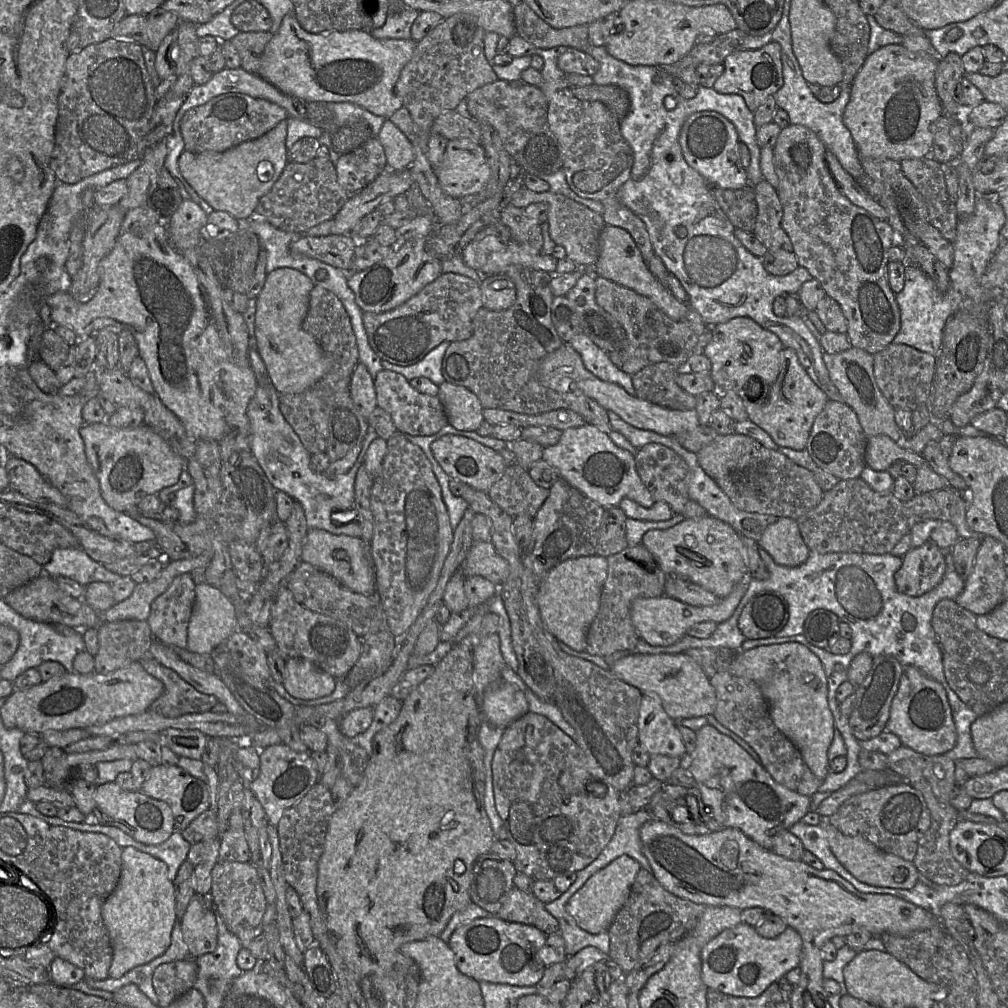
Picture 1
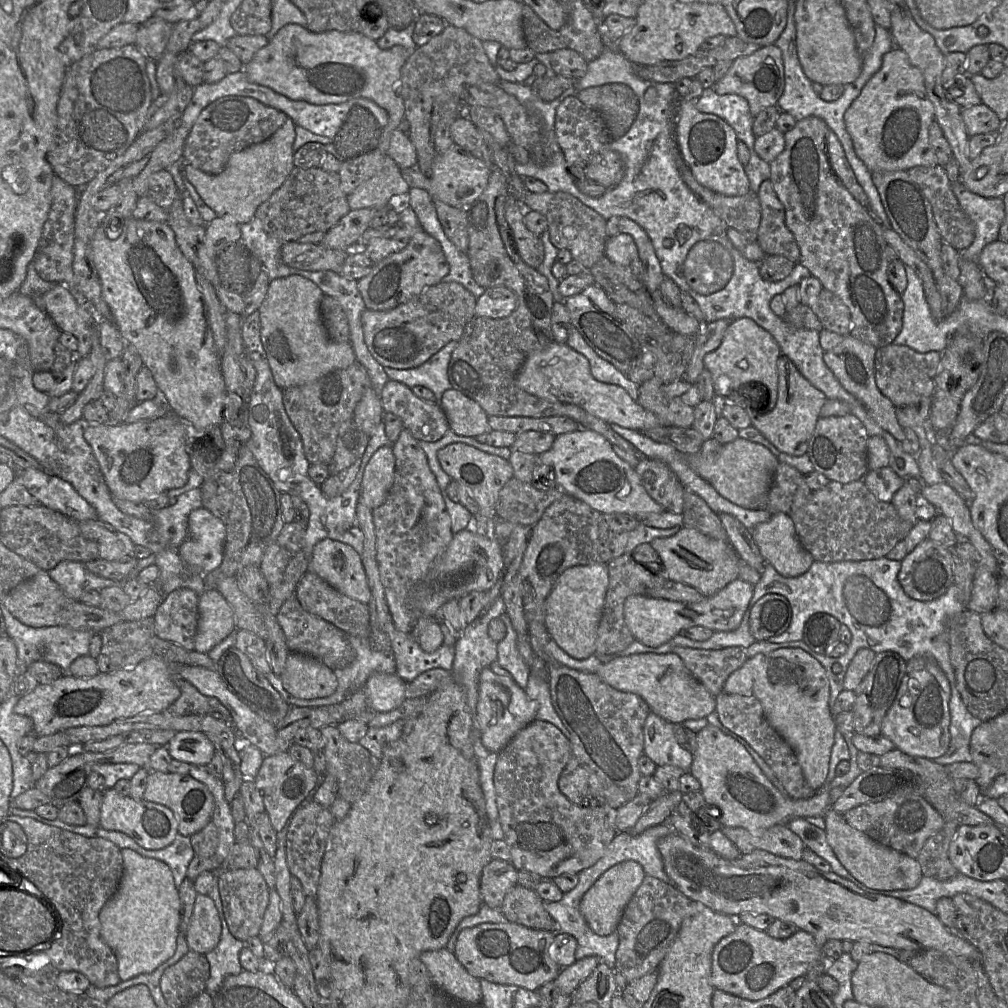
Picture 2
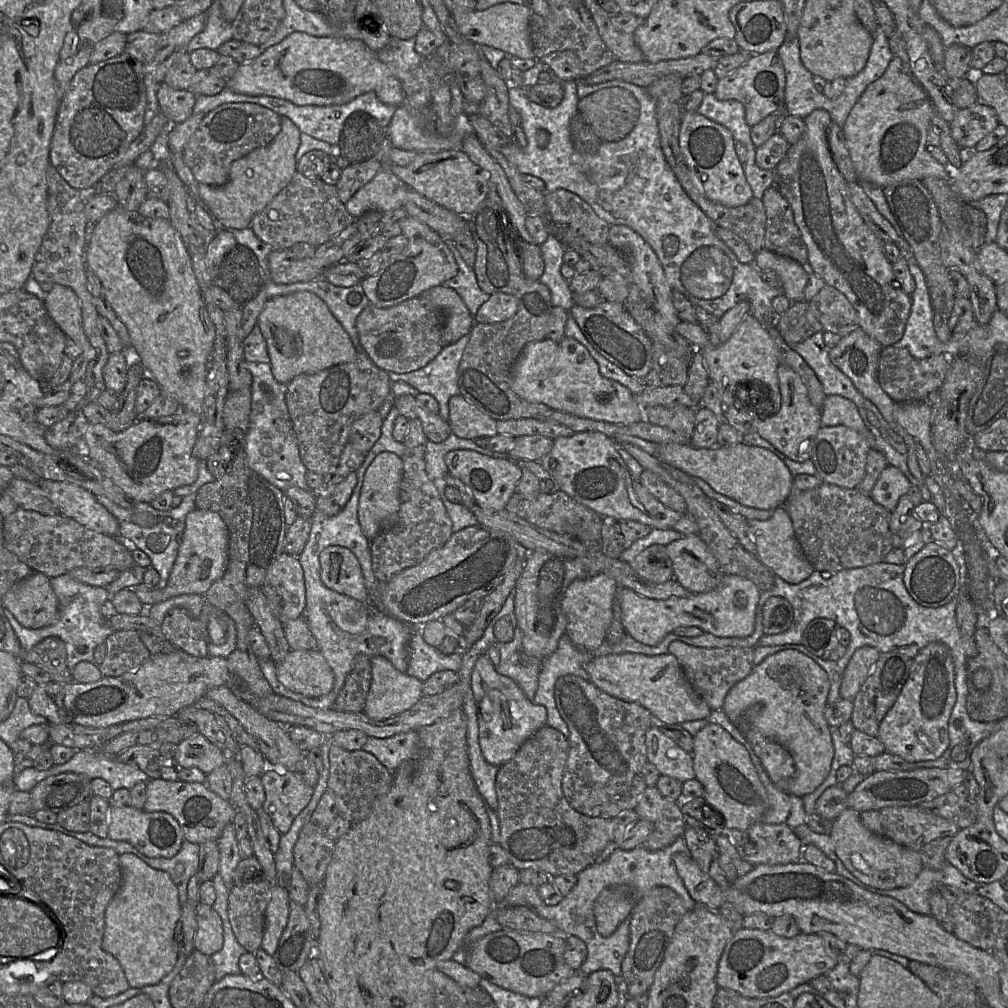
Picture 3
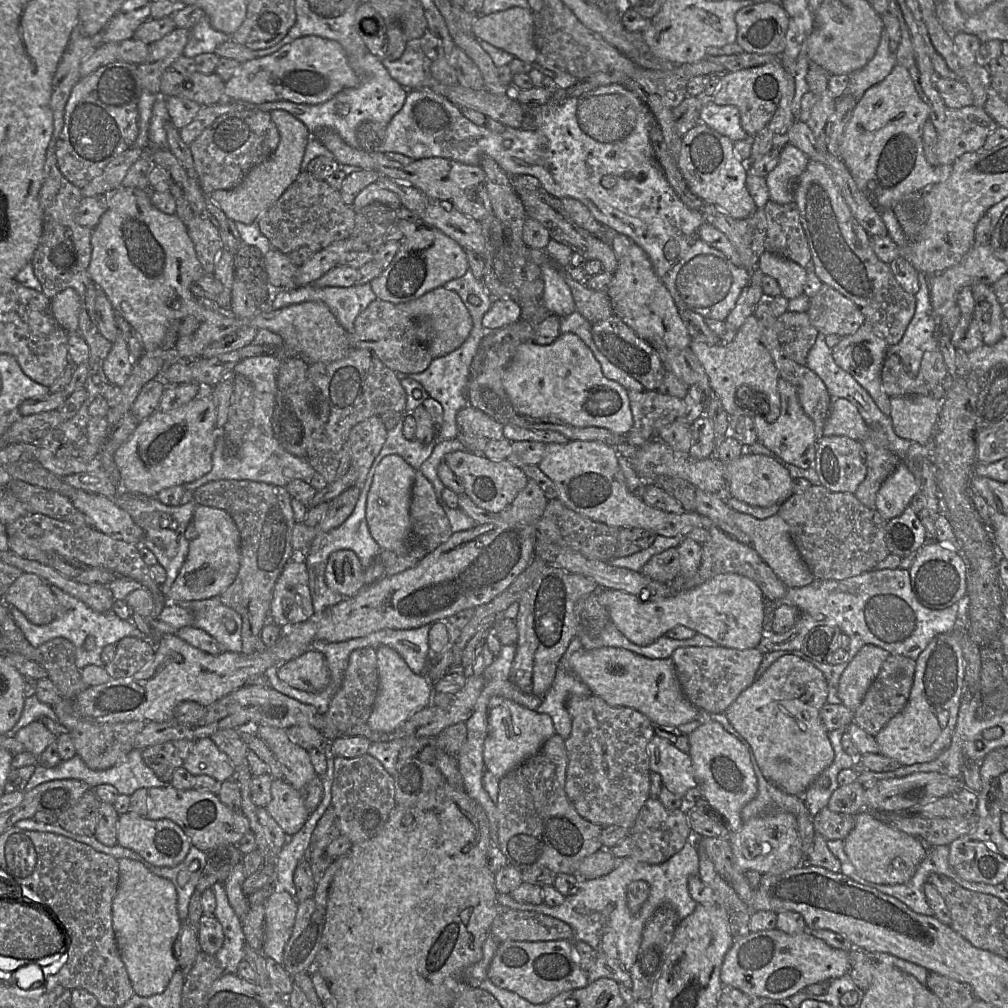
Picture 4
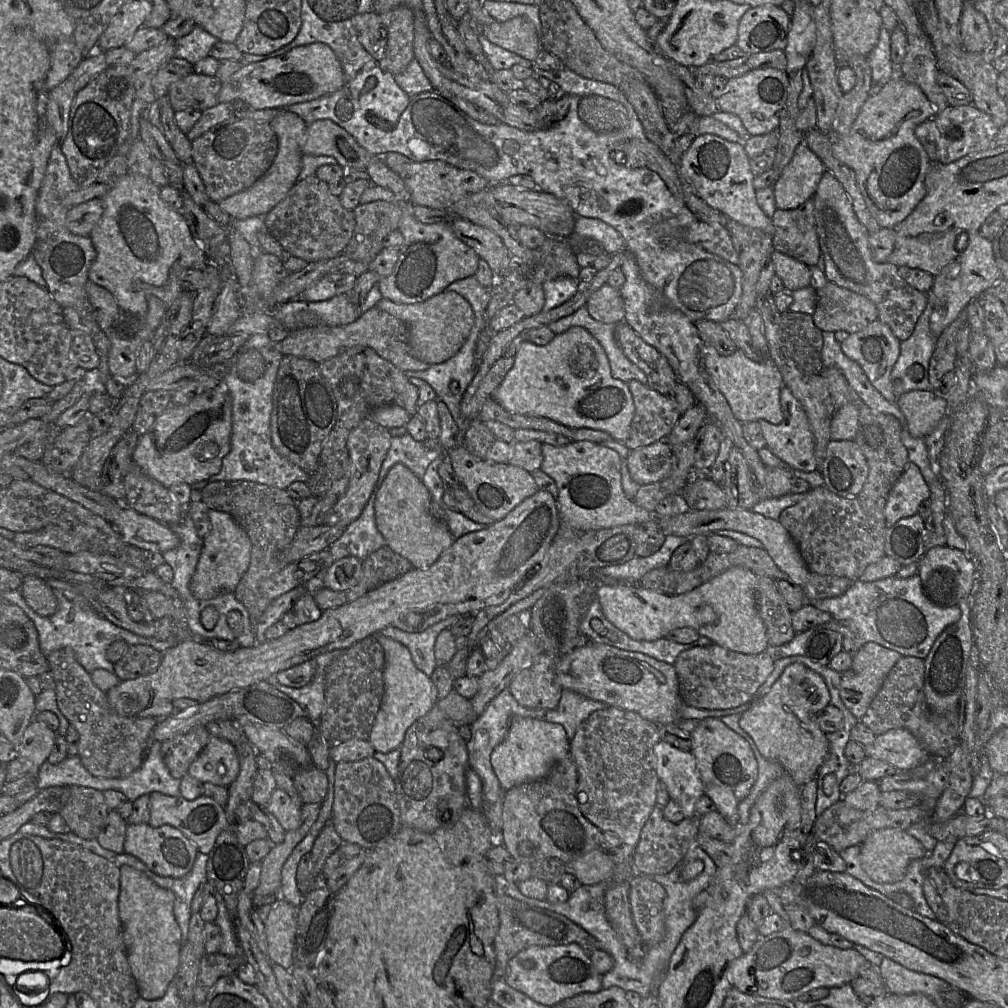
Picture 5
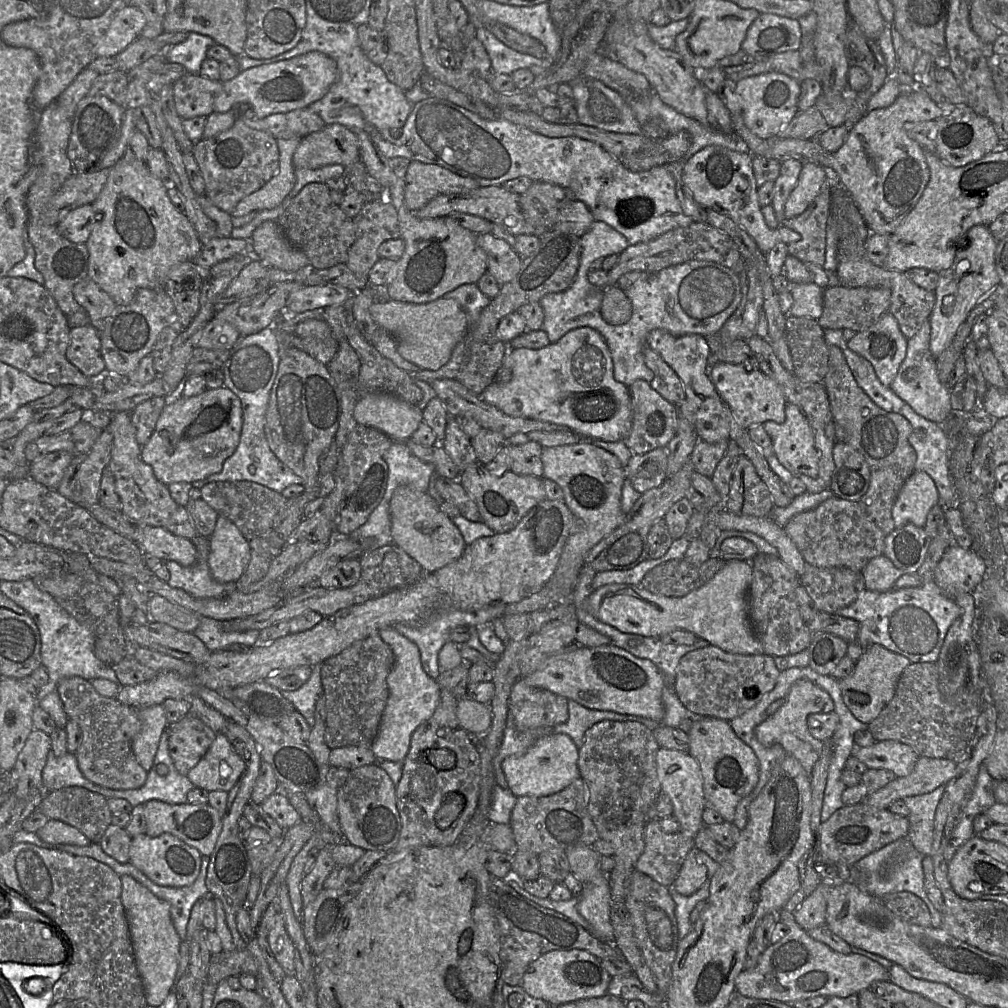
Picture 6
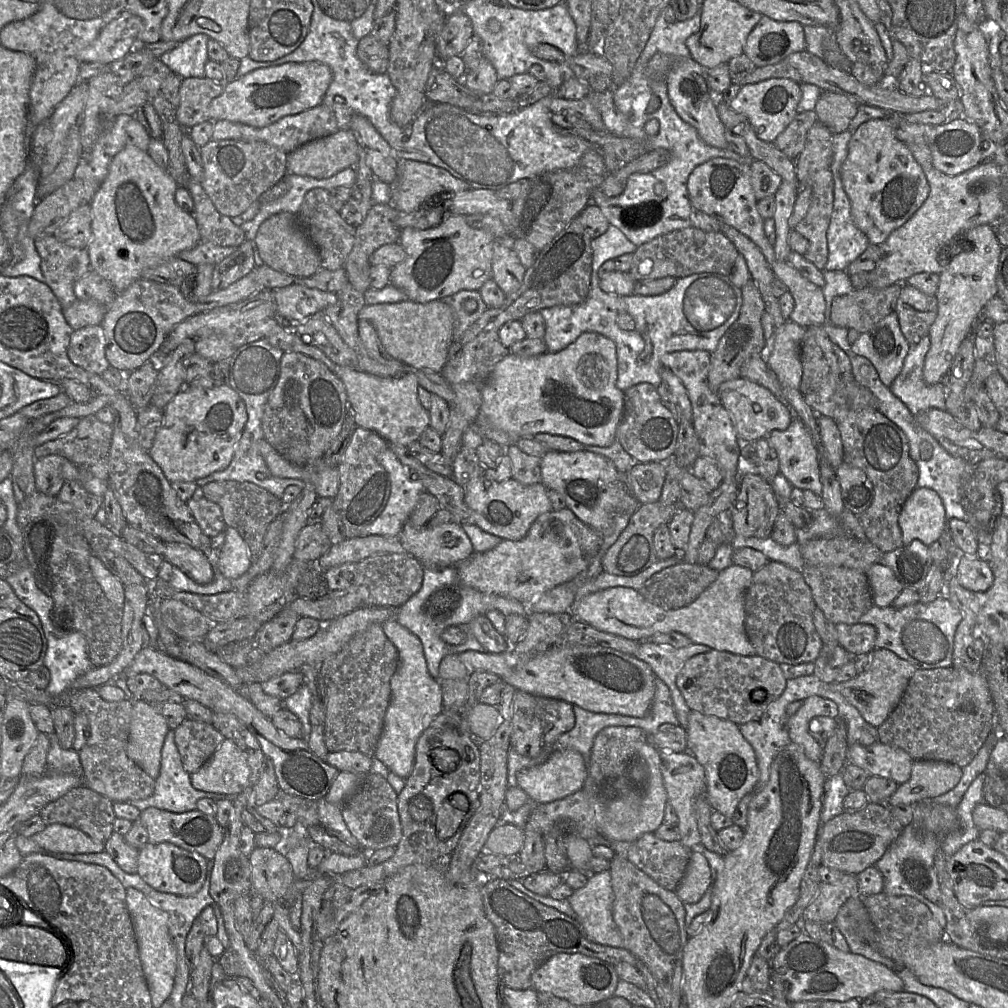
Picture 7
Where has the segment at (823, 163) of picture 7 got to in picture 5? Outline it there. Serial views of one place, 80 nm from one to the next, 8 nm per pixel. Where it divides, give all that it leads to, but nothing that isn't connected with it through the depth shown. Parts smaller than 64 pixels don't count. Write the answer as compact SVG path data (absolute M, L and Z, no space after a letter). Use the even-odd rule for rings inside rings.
M811 198L796 209L776 209L771 217L773 249L808 267L816 266L820 257L814 210Z

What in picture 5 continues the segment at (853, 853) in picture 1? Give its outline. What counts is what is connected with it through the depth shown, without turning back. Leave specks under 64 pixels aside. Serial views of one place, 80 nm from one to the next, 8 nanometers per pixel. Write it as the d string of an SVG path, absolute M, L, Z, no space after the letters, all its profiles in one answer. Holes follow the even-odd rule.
M883 828L871 832L860 845L860 861L867 875L880 884L895 883L901 880L909 864L924 857L927 850L922 843L899 828Z

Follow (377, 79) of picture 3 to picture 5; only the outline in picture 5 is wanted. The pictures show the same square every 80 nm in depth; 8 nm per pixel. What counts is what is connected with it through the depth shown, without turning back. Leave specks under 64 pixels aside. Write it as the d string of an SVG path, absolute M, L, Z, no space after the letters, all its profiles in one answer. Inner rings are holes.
M316 42L297 46L277 57L242 65L226 82L219 94L219 103L233 103L237 109L251 108L284 109L288 105L308 102L332 94L344 84L344 73L333 50L326 44Z

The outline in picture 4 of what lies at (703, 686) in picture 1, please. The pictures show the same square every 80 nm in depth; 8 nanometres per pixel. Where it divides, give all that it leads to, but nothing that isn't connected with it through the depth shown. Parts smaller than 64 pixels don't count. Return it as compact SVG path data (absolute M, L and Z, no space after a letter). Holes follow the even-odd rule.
M616 647L581 649L571 655L568 669L592 692L613 707L629 707L644 714L653 724L679 726L694 720L702 721L703 713L683 694L672 658L650 659L630 650Z

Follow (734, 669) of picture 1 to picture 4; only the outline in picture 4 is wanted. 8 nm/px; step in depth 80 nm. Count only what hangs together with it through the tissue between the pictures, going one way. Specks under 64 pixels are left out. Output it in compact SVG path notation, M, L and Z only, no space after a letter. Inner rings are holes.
M784 655L725 710L734 729L749 743L763 776L789 795L802 796L834 760L820 710L828 697L824 674L795 655Z

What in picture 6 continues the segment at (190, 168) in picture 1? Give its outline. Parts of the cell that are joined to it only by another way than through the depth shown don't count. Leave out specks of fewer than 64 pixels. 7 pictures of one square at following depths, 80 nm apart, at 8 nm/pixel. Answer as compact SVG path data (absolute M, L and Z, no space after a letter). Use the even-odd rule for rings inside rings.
M301 138L277 139L279 170L262 188L243 198L232 211L232 217L241 217L253 211L269 210L279 206L296 183L293 154Z

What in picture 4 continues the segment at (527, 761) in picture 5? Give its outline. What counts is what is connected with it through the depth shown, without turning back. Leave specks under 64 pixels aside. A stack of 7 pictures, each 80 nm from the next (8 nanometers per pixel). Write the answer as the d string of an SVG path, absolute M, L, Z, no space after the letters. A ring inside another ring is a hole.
M493 697L489 701L488 734L483 749L487 771L501 779L518 765L535 755L556 734L549 715L529 710L511 700Z

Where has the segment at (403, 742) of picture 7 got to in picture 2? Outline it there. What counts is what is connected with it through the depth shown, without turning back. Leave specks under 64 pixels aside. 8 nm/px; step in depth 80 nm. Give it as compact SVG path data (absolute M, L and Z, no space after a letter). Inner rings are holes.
M372 673L364 685L368 708L375 712L389 712L406 699L406 685L396 673Z

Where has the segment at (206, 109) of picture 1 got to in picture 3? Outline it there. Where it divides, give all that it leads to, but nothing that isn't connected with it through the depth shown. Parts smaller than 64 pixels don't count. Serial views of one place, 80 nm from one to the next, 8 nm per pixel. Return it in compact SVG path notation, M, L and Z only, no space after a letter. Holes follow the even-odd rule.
M227 103L210 111L186 144L185 164L198 183L222 186L229 179L231 164L253 150L270 144L281 130L281 116L255 103Z

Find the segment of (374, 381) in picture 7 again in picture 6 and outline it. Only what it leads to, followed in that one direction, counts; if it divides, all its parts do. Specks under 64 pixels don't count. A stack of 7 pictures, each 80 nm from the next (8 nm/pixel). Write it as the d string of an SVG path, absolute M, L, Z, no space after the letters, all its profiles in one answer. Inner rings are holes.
M364 392L354 408L358 424L373 427L393 441L408 442L423 422L422 410L392 394Z

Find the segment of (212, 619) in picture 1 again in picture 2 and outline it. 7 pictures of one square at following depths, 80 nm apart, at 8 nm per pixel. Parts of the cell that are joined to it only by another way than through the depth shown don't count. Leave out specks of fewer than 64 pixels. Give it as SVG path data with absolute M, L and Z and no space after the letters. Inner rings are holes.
M217 589L198 595L199 618L195 651L208 653L236 628L232 607Z

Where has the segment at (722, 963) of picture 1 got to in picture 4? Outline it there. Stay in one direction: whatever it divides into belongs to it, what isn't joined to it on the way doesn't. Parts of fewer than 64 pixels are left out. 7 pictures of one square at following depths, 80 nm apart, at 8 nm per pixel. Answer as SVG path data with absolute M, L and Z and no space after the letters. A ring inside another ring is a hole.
M772 929L751 932L743 938L734 940L725 955L720 979L724 986L737 988L749 995L771 999L790 998L811 984L829 982L849 973L852 968L849 952L829 946L823 940L810 934L810 931L791 935L778 929Z

